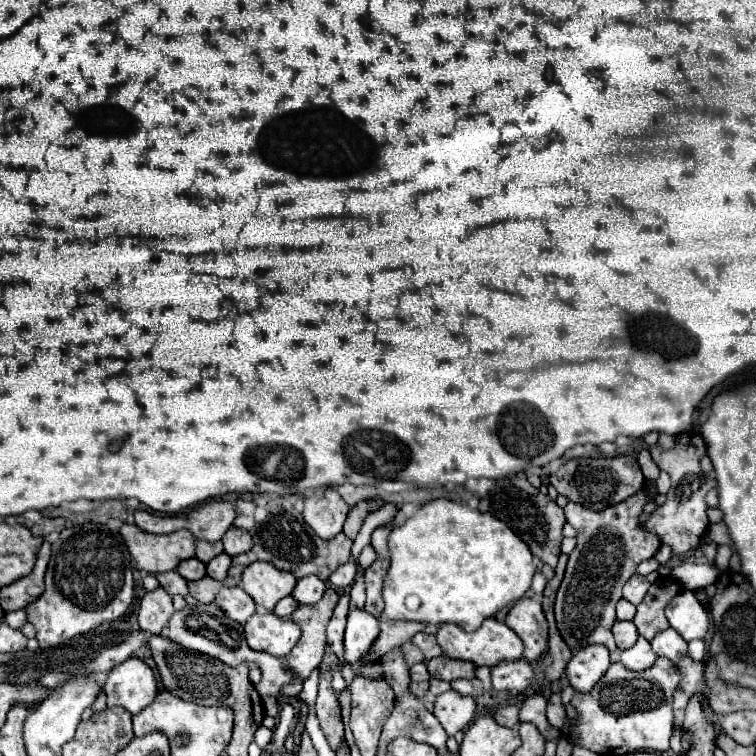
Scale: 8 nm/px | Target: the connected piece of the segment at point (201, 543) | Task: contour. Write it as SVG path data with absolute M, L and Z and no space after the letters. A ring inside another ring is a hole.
M197 540L197 558L201 562L209 562L211 558L215 558L217 554L223 552L223 544L221 542L205 542L205 540Z

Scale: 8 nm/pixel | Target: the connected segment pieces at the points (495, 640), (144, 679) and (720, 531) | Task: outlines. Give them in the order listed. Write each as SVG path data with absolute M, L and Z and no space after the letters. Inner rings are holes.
M487 618L481 628L477 632L463 632L461 628L457 628L457 624L443 624L437 632L435 632L435 640L437 644L443 648L443 654L453 658L453 660L471 660L477 666L495 666L503 660L517 660L523 656L523 644L521 638L507 628L507 624L495 620L495 618Z
M129 658L117 664L103 688L109 706L123 706L131 714L145 710L159 694L155 674L141 658Z
M723 522L711 524L709 530L707 530L707 538L713 540L715 544L731 544L731 540L729 540L729 536L727 536L727 528L725 528Z

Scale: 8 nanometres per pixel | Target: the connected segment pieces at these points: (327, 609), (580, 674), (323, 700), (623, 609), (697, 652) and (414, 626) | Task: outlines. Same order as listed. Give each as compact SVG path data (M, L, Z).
M329 588L317 604L299 606L291 614L291 620L297 622L297 626L301 626L301 638L285 660L287 660L288 667L295 664L297 678L309 678L311 670L321 664L321 658L327 648L325 626L331 620L337 600L339 600L337 590Z
M603 644L585 646L577 650L571 662L567 664L567 678L575 690L589 692L607 672L609 664L611 664L609 648L605 648Z
M331 674L319 676L319 696L315 700L315 714L319 718L321 730L329 740L329 746L337 752L337 748L345 748L345 730L341 720L341 708L337 702L337 694L331 690Z
M621 598L617 602L617 620L633 620L633 616L635 616L635 606Z
M691 640L689 642L689 654L691 654L693 660L703 662L705 660L705 644L703 644L703 640Z
M385 620L382 622L378 639L373 644L373 650L370 650L367 660L379 660L385 652L393 650L399 644L411 642L411 638L417 632L435 632L437 626L425 626L409 620Z

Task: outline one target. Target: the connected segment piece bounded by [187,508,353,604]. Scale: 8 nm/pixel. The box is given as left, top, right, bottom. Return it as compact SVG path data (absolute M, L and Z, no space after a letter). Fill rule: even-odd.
M281 508L275 514L269 514L269 520L263 522L255 532L261 532L261 534L255 536L253 548L247 554L239 554L239 556L233 558L231 568L229 568L225 580L213 580L211 576L203 576L201 580L187 584L189 586L189 594L193 598L197 598L199 602L205 602L205 604L213 602L215 594L219 592L221 586L237 586L241 582L241 574L243 574L245 566L249 566L253 560L271 562L279 570L293 572L295 578L303 578L303 576L315 574L321 580L327 580L337 570L337 566L345 564L351 558L351 544L353 542L345 534L337 534L329 542L317 538L317 534L305 524L303 516L295 508L287 508L287 510Z

